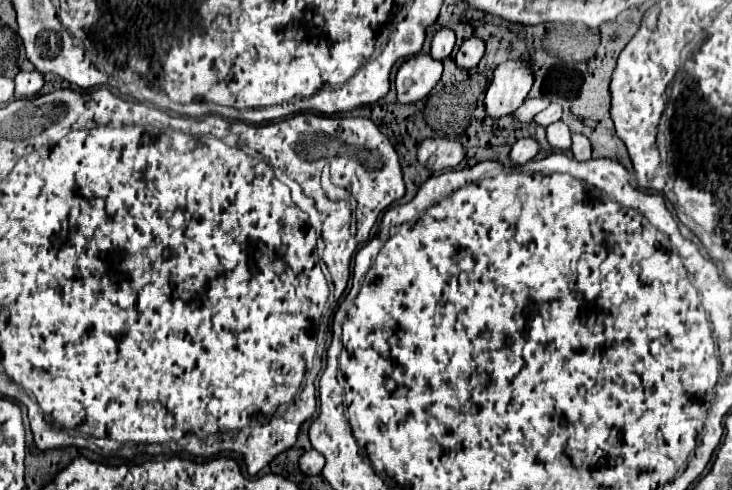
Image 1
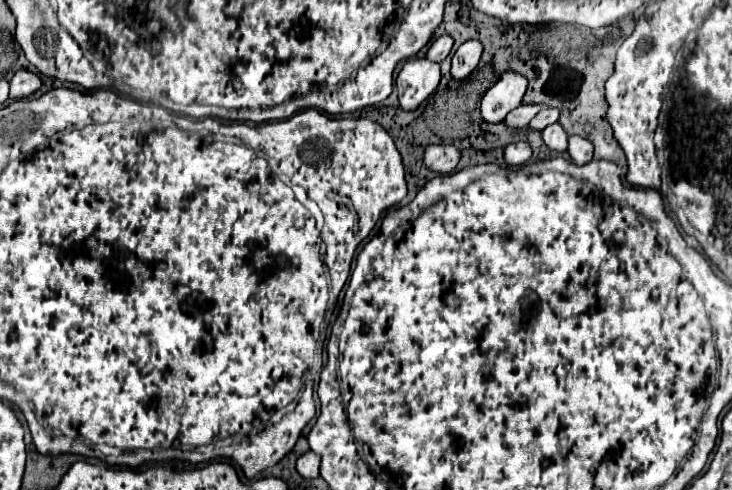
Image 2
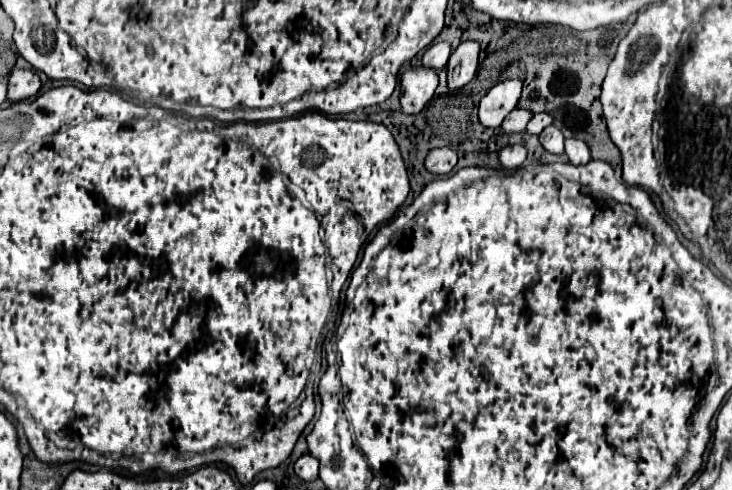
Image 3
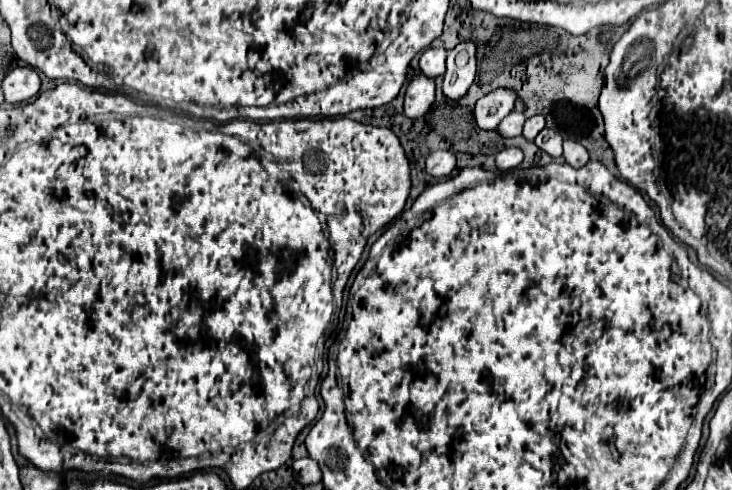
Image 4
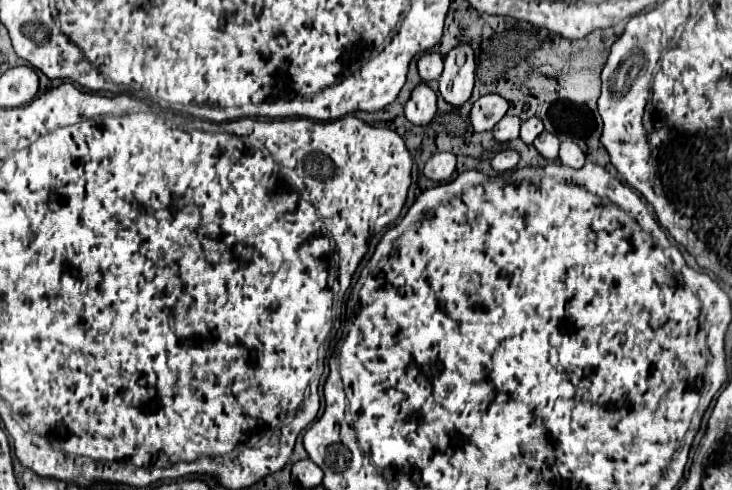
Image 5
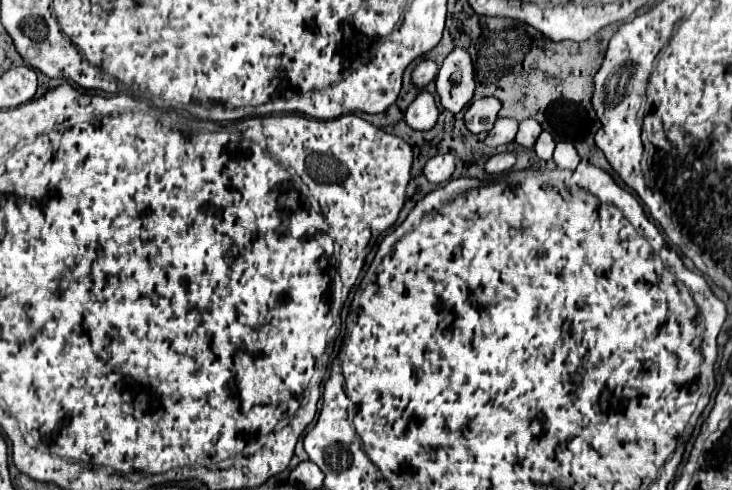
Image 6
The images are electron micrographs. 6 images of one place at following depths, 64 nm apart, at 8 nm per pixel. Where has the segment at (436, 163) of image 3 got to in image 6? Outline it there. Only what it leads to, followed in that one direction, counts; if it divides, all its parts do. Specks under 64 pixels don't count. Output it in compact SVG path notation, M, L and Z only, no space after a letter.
M442 154L442 156L434 156L426 162L424 166L424 176L428 178L428 182L432 184L442 184L448 182L452 178L454 172L454 156L452 154Z

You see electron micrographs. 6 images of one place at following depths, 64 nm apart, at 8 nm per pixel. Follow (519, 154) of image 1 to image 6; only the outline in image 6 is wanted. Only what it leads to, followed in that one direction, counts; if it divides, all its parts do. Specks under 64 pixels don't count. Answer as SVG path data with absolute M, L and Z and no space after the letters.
M500 152L486 162L486 172L490 172L490 174L506 172L514 166L514 162L516 162L516 156L512 152Z

